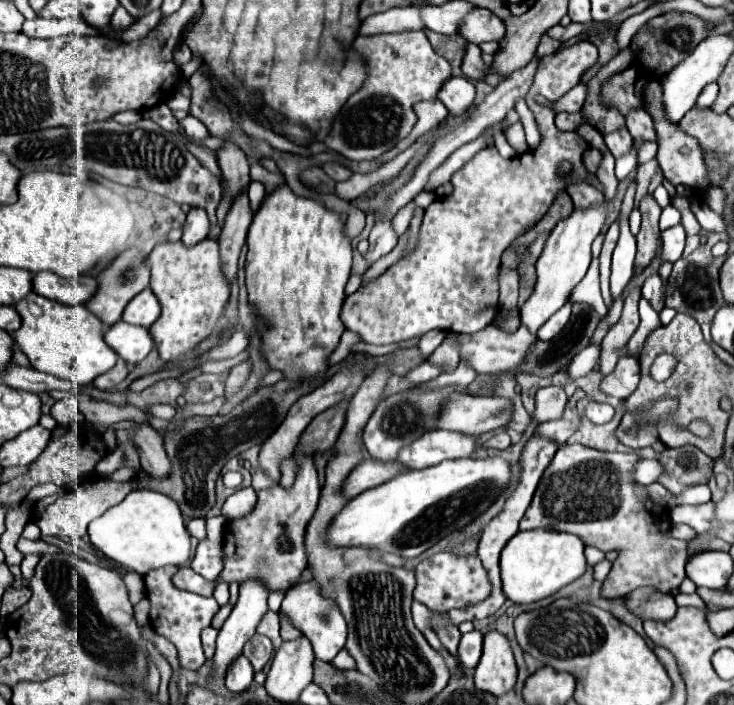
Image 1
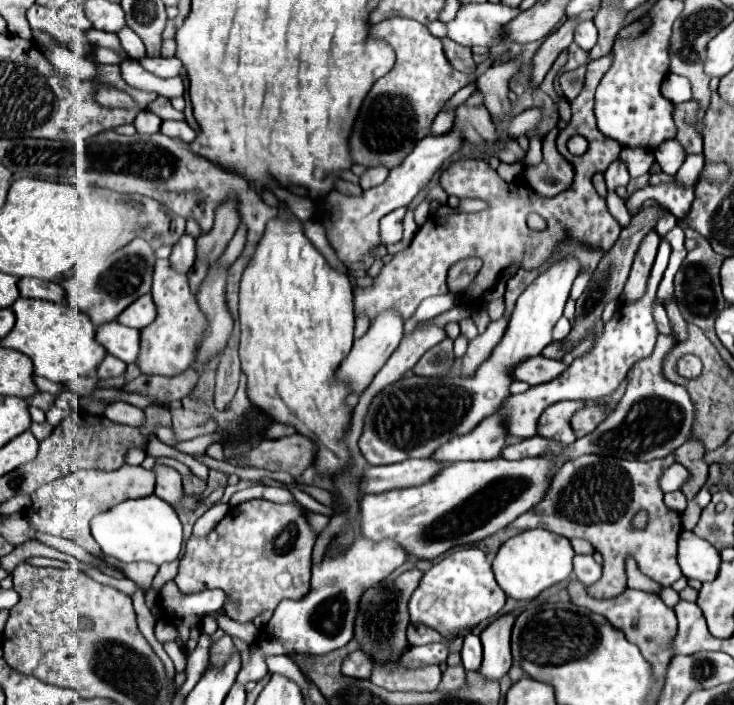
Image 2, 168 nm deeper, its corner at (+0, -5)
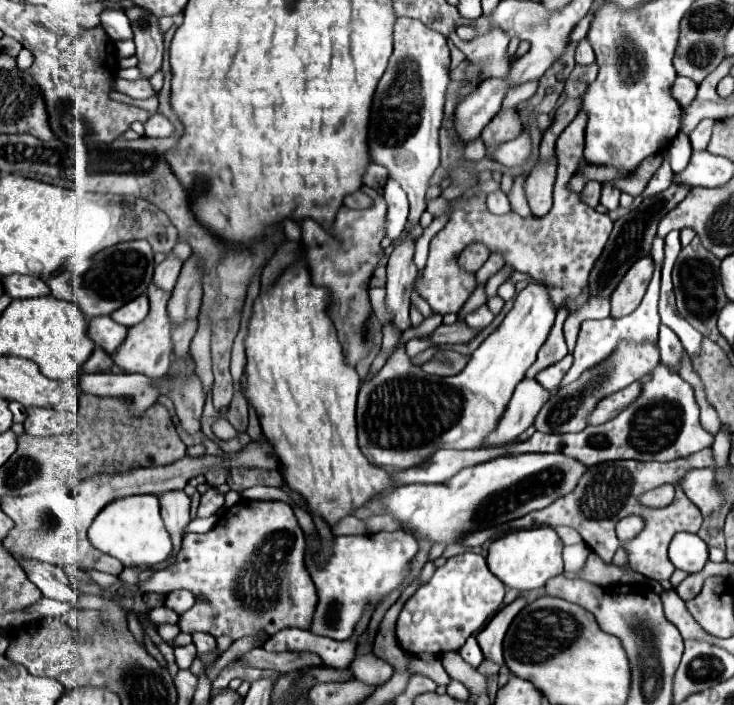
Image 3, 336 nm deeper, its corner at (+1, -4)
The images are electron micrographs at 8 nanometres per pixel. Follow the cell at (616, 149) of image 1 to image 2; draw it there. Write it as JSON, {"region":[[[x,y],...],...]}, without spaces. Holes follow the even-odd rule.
{"region":[[[620,158],[608,166],[608,170],[604,172],[604,176],[606,176],[606,186],[608,186],[608,190],[614,190],[616,186],[626,186],[628,180],[630,180],[626,162],[620,160]]]}

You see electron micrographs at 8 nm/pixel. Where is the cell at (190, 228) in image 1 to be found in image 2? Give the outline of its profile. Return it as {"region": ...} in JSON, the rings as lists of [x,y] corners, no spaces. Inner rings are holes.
{"region":[[[184,234],[172,248],[170,264],[178,272],[190,272],[196,260],[196,238],[190,234]]]}

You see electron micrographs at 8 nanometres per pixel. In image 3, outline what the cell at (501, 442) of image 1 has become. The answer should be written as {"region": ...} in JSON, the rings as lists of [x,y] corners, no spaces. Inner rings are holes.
{"region":[[[659,363],[651,373],[651,379],[643,383],[641,397],[625,411],[621,411],[621,415],[615,419],[603,425],[587,425],[583,431],[567,435],[547,435],[535,431],[531,439],[515,443],[511,447],[511,453],[563,453],[591,467],[617,459],[673,461],[711,447],[713,441],[715,435],[705,431],[699,423],[699,405],[695,401],[693,387],[677,373],[669,371],[663,363]]]}

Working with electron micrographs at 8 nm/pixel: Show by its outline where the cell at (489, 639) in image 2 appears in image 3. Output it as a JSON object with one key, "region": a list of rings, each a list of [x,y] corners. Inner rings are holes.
{"region":[[[517,597],[513,603],[505,605],[487,625],[483,631],[479,631],[477,641],[485,655],[485,659],[491,659],[499,665],[503,665],[503,637],[507,633],[507,627],[511,625],[513,617],[525,607],[525,599]]]}

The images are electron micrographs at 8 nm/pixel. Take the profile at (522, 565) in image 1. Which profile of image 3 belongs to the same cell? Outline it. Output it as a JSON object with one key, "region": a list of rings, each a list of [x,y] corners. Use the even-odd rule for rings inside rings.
{"region":[[[551,527],[521,529],[521,531],[511,531],[489,545],[487,565],[491,573],[499,577],[507,587],[513,587],[517,591],[531,591],[543,587],[551,577],[563,573],[561,551],[563,543]]]}

